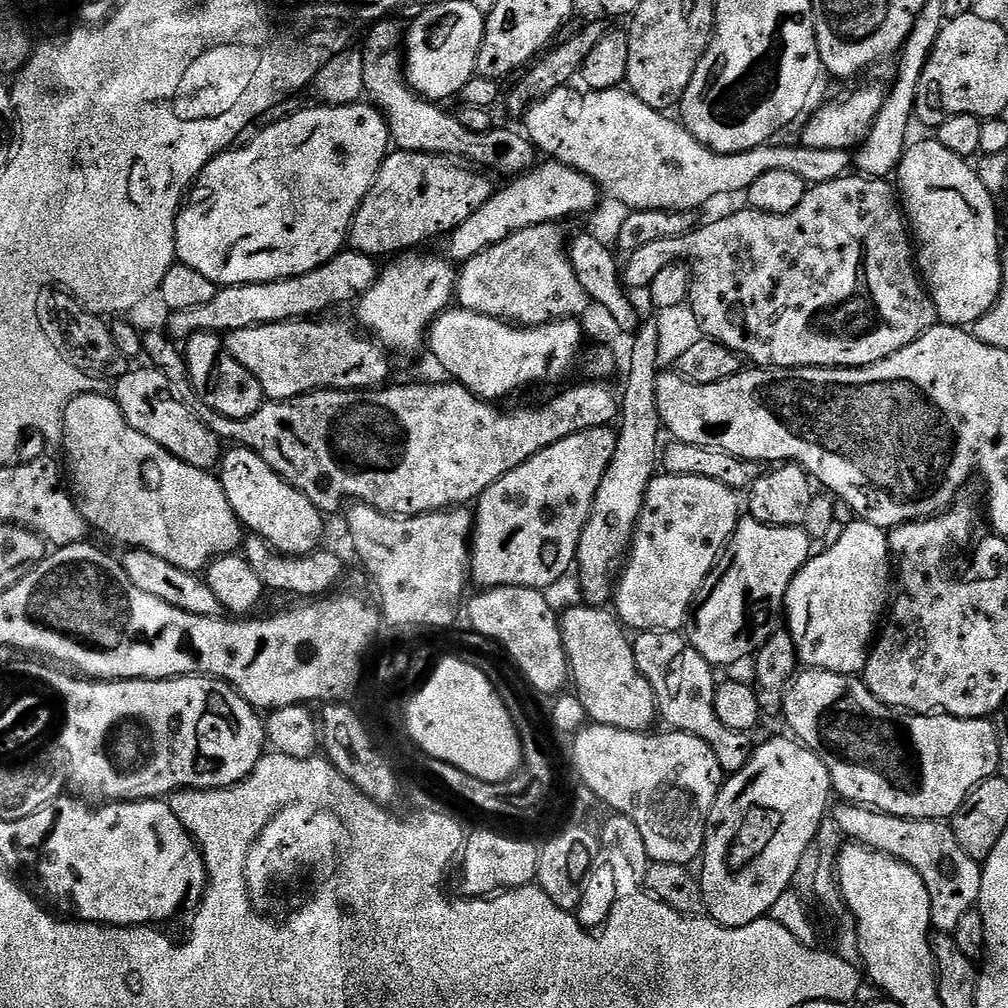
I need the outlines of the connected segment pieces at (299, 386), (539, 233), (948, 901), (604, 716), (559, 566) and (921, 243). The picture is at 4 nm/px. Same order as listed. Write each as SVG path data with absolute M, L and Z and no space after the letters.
M305 318L277 324L246 326L246 330L227 333L223 342L228 347L229 354L238 358L238 362L242 362L242 366L246 366L246 370L250 370L254 378L258 378L268 400L293 400L308 392L319 392L321 388L378 388L389 379L387 376L392 372L388 365L389 353L371 335L355 327L352 329L348 324L316 323L320 322Z
M558 222L530 226L467 260L459 269L456 282L459 307L517 326L583 317L590 301L586 290L582 290L582 282L578 282L578 274L574 274L566 251L568 234L563 228Z
M840 802L831 809L831 819L836 819L836 824L848 835L849 841L865 844L868 848L873 848L875 852L884 852L888 856L893 856L895 860L900 860L903 864L908 864L922 878L926 890L930 894L932 903L932 927L937 932L955 933L958 921L967 912L973 911L980 903L980 891L982 890L982 868L962 846L958 846L958 838L954 838L951 827L947 823L939 820L907 820L897 816L885 816L883 812L865 808L859 804L849 804Z
M579 607L562 612L560 629L574 695L580 699L585 717L593 724L647 733L652 728L651 724L658 720L656 695L650 682L646 682L638 670L633 641L624 637L624 625L607 607Z
M611 427L582 430L578 434L570 434L570 438L562 438L562 442L554 442L554 446L543 448L538 454L534 454L534 458L522 462L522 466L518 466L514 470L510 470L510 474L498 478L498 482L494 482L494 486L490 486L482 493L479 500L475 501L474 504L474 527L470 541L470 580L473 585L480 584L476 586L484 590L489 588L538 588L548 590L551 584L558 583L571 568L573 571L576 564L578 542L582 538L582 530L588 521L594 498L598 494L598 486L602 486L602 478L610 466L610 458L614 458L616 438L617 433Z
M935 138L920 140L909 143L904 150L904 156L900 159L900 164L894 173L895 183L898 185L898 196L902 201L902 211L910 225L911 235L914 237L915 247L918 249L918 271L927 287L928 295L932 297L936 307L936 315L943 323L955 324L957 326L971 326L982 314L986 314L996 304L996 299L1000 297L1000 283L1002 282L1002 266L1000 265L1002 253L1000 253L1000 224L996 221L996 204L993 193L988 191L987 183L983 176L975 167L972 168L967 159L954 150L946 150L946 146L939 144Z

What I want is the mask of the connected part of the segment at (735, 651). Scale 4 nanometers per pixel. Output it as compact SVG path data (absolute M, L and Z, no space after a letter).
M747 514L741 515L734 534L724 548L724 555L716 562L706 578L699 597L690 616L690 627L686 635L688 641L713 666L719 664L736 664L759 652L760 647L772 636L774 625L772 619L784 607L784 599L790 590L790 582L800 573L804 563L814 552L814 541L803 527L775 528L769 524L758 522Z

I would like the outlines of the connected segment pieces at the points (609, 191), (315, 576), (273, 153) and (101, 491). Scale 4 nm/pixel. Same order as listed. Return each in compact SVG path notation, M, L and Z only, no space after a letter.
M565 86L554 90L544 100L539 100L537 104L532 105L528 109L526 115L523 117L523 127L526 129L526 135L541 153L544 152L549 161L557 164L565 164L574 170L578 170L582 174L586 174L586 178L590 178L596 183L597 189L601 193L604 192L608 196L613 196L620 204L625 204L625 209L635 210L638 212L691 212L695 213L696 208L700 208L703 204L708 204L711 200L716 200L719 196L732 196L735 192L740 194L747 193L750 186L754 186L754 182L758 182L758 178L762 178L762 174L770 174L770 170L790 170L790 174L798 174L804 179L804 183L811 186L814 184L821 184L822 182L830 182L837 180L840 176L845 175L853 167L854 156L851 151L843 152L842 150L814 150L813 148L806 148L797 146L797 148L783 148L777 142L769 142L763 144L761 148L751 148L745 152L715 152L707 148L702 142L698 142L698 138L694 138L689 134L688 129L684 127L679 119L671 120L671 115L665 114L661 109L651 108L646 106L646 102L642 102L642 98L638 98L627 87L621 86L618 88L611 88L610 90L602 90L601 92L594 92L591 90L579 90L575 92L575 87Z
M249 535L242 544L242 555L250 562L254 574L262 578L265 589L272 592L289 592L292 596L308 596L304 598L324 598L333 591L332 588L344 576L344 560L327 546L321 546L315 552L307 552L304 556L282 556L261 537Z
M368 102L319 107L301 107L300 111L292 116L287 116L284 120L261 127L258 138L254 138L254 142L233 147L227 152L221 152L202 169L200 179L190 196L193 204L191 202L185 203L181 207L180 215L176 217L176 258L179 263L190 266L190 270L198 270L198 274L206 274L206 278L213 280L217 286L269 284L291 276L310 274L310 270L318 270L323 264L330 262L330 258L345 251L348 244L348 231L352 229L352 219L356 216L356 211L366 198L366 194L370 194L370 190L378 178L378 170L390 151L388 121L380 113L379 108Z
M85 394L69 402L64 411L64 443L62 451L68 455L68 468L66 464L66 472L70 477L71 487L74 489L76 505L82 514L82 518L86 518L89 529L96 531L97 528L102 535L109 536L110 539L117 540L118 543L124 544L123 546L128 548L145 548L150 550L150 554L158 554L158 558L170 562L170 566L178 566L182 570L197 574L203 573L208 565L213 560L217 560L219 556L231 556L241 547L246 532L240 523L240 519L234 514L234 510L226 498L224 487L221 486L219 479L212 474L188 474L192 476L184 476L186 466L182 461L174 454L170 454L162 446L154 444L150 438L146 438L146 434L131 428L126 422L122 410L114 402L102 402L101 397L95 394Z

